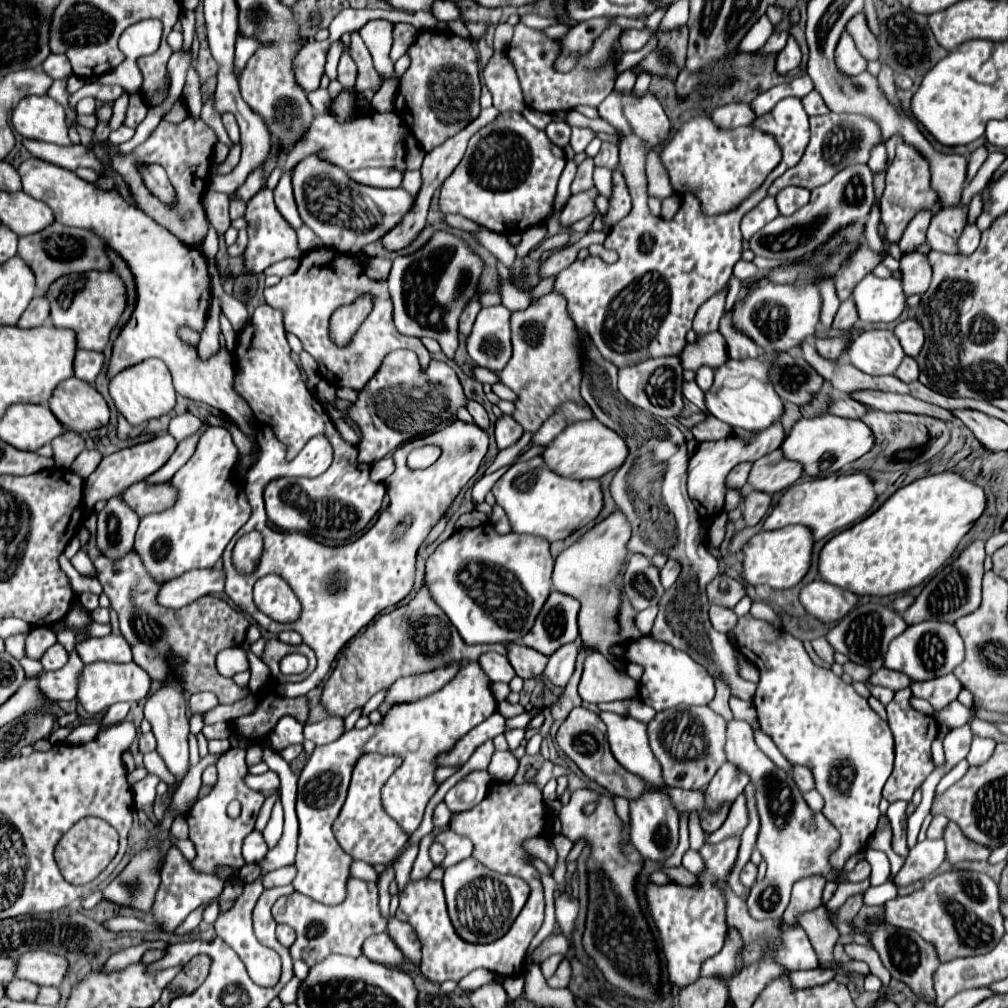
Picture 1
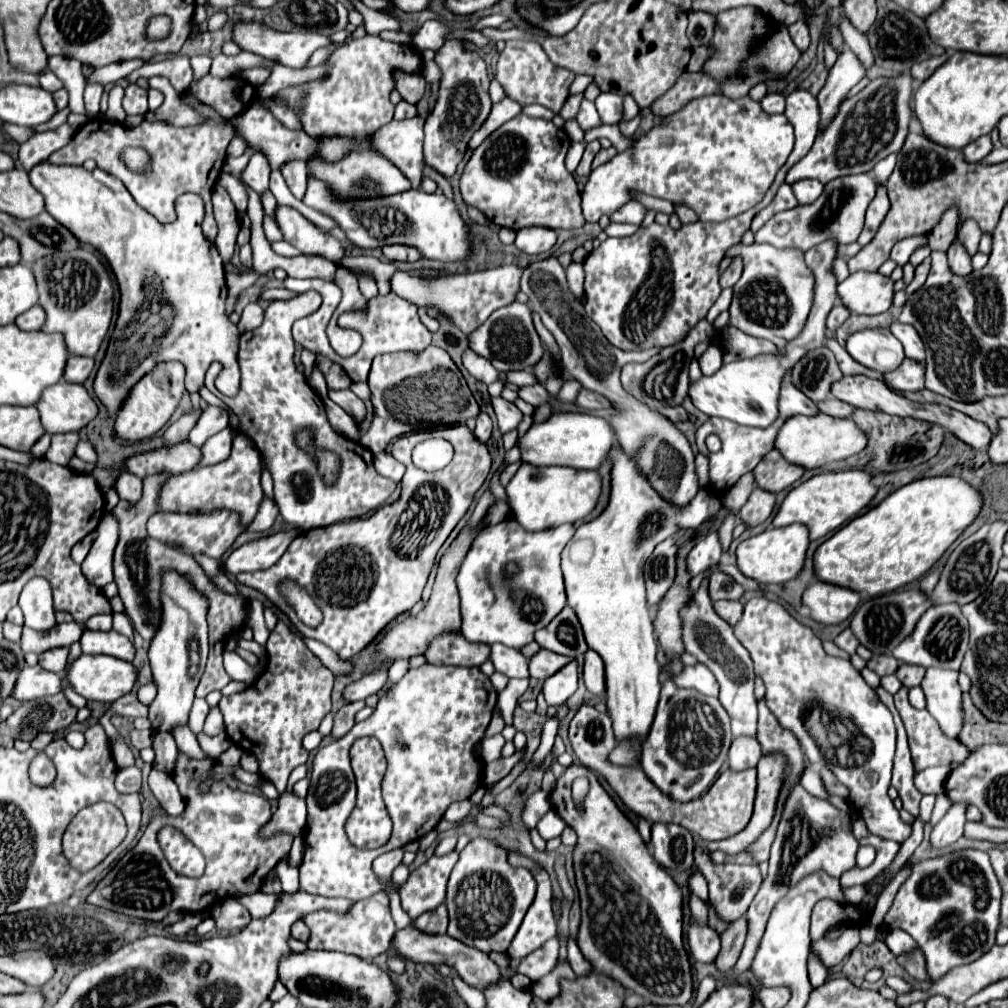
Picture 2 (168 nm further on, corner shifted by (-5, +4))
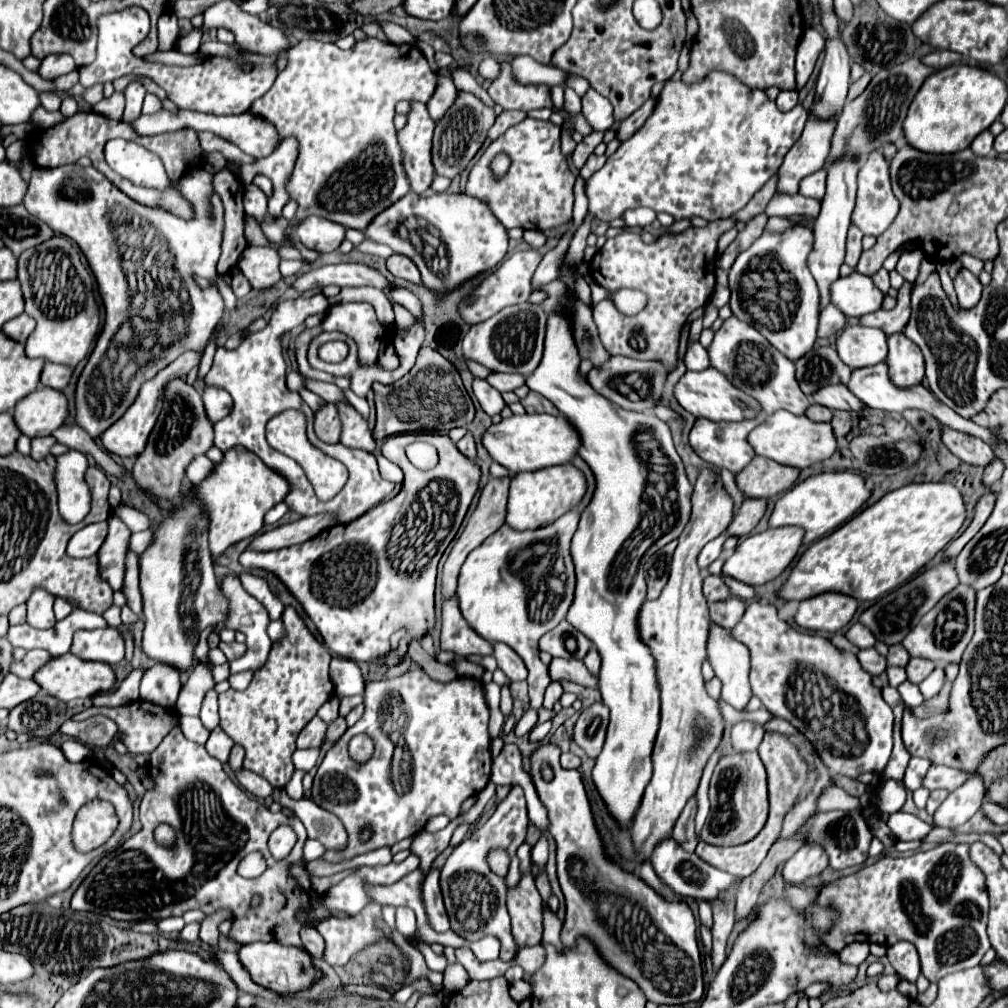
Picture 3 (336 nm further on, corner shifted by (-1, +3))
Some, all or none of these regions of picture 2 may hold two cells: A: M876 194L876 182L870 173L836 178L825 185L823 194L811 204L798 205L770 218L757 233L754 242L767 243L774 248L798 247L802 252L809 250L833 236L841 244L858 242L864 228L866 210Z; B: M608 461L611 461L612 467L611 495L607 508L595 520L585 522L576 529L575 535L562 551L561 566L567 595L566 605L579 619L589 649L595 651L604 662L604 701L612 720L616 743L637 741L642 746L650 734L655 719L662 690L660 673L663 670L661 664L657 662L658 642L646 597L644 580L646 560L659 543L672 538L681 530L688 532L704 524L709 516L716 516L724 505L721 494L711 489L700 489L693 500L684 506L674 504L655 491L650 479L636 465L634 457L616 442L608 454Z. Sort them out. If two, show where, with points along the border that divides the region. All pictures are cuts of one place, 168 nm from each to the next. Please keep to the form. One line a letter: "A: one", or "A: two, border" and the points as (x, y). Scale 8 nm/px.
A: one
B: one

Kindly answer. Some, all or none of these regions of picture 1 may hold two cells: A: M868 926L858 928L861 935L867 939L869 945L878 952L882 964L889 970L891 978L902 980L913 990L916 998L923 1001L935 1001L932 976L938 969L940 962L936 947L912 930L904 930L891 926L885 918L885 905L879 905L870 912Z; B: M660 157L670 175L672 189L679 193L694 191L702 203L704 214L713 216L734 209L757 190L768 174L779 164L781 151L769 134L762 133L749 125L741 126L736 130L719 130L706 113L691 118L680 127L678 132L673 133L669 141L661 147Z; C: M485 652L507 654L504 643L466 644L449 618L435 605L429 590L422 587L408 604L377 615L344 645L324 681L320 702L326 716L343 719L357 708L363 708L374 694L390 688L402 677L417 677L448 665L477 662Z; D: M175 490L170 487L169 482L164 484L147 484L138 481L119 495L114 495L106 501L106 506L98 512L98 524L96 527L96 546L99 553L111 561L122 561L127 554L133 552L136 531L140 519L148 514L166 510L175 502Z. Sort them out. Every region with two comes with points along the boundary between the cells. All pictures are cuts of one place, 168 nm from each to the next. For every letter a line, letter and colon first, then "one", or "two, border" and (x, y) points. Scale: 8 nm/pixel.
A: one
B: one
C: one
D: two, border (119, 495), (129, 507), (140, 518)

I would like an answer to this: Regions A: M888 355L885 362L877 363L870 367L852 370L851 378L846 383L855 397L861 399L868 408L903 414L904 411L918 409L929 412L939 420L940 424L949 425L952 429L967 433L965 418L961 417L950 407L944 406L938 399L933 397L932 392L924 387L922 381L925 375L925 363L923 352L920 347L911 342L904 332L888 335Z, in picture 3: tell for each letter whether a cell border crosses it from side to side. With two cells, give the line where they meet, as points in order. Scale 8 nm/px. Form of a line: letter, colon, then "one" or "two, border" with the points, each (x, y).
A: two, border (883, 362), (887, 365), (887, 374), (896, 385), (910, 386), (920, 384)

